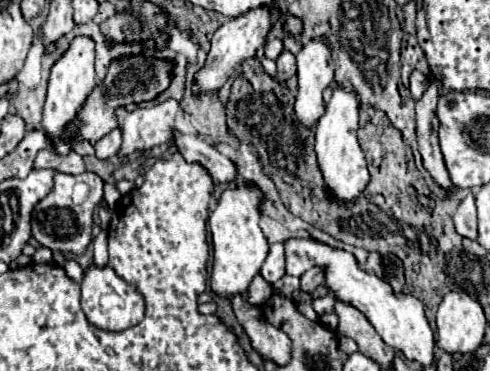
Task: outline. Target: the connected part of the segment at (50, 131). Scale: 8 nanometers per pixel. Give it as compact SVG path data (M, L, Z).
M77 36L71 42L71 48L65 52L65 56L51 68L51 78L49 78L49 88L47 88L47 102L43 110L43 132L47 134L51 148L59 156L67 156L73 150L73 136L67 136L65 130L67 126L75 120L77 112L81 110L81 104L89 98L89 92L97 86L95 78L95 54L93 54L93 40L87 36Z

